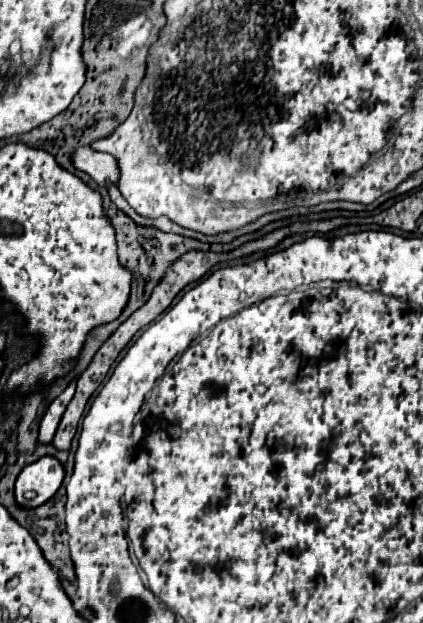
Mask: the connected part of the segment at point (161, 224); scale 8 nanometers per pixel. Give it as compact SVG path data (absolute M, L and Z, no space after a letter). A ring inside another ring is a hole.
M82 146L82 148L76 148L74 154L72 154L72 164L76 166L76 170L80 172L86 172L92 180L96 180L100 186L106 186L108 192L110 192L110 198L112 202L122 210L126 212L138 226L154 226L162 232L174 232L174 234L180 234L180 236L188 236L188 238L196 238L200 240L202 234L198 232L192 232L188 228L182 228L174 222L170 222L168 218L158 218L158 220L150 220L150 218L142 218L138 216L130 204L124 200L124 196L120 194L116 182L118 182L118 164L114 162L112 156L104 154L104 152L96 152L92 150L90 146Z

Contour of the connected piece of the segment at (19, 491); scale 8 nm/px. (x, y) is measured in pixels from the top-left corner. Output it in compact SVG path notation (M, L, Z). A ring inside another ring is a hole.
M44 456L38 462L24 466L24 470L18 474L16 480L16 504L20 508L36 508L48 502L60 488L62 480L64 480L64 468L52 456ZM26 490L32 490L36 494L30 502L24 500Z

